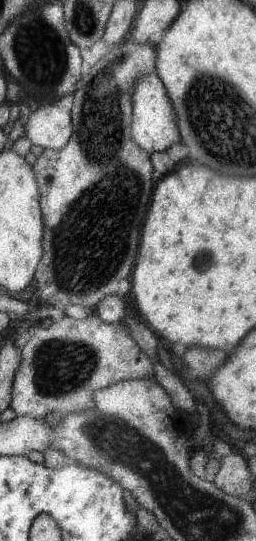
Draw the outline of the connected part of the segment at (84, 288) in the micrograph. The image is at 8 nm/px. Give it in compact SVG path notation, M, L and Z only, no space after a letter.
M155 32L143 44L133 42L129 37L123 38L91 66L88 74L79 77L69 111L71 138L59 150L43 150L31 167L38 186L43 221L43 252L33 280L39 289L39 299L48 305L65 310L77 304L93 310L103 296L118 296L119 280L133 268L135 238L139 242L141 222L151 196L151 163L150 154L131 140L132 88L137 78L154 72L155 48L161 36L163 32Z

